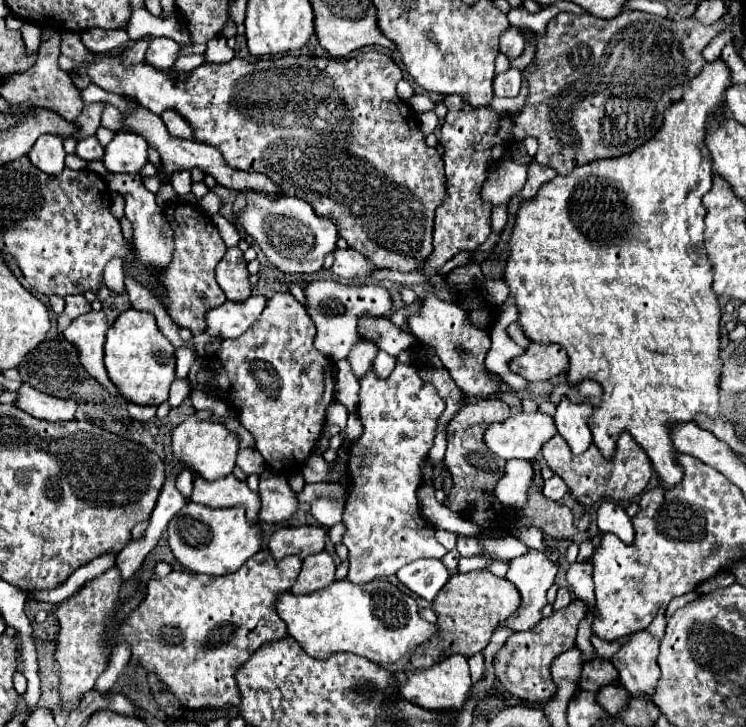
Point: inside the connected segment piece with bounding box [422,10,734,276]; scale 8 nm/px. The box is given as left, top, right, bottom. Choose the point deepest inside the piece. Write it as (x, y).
(571, 109)

